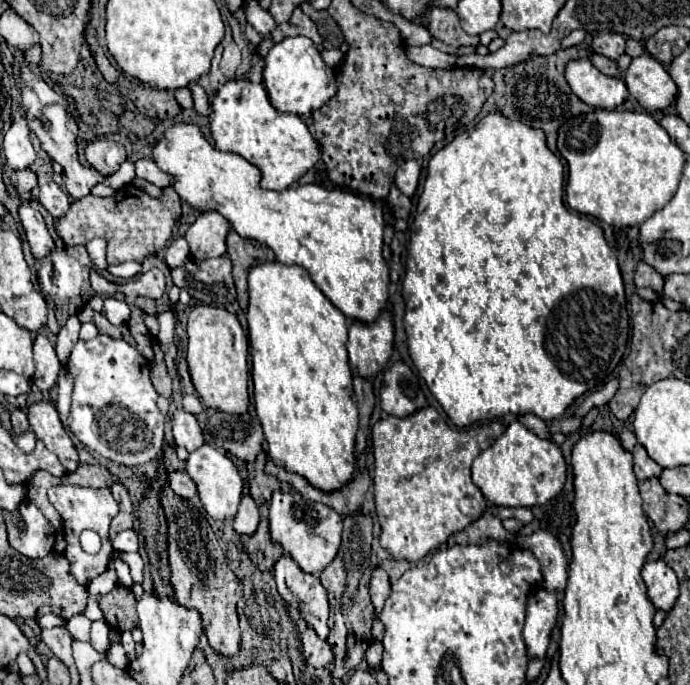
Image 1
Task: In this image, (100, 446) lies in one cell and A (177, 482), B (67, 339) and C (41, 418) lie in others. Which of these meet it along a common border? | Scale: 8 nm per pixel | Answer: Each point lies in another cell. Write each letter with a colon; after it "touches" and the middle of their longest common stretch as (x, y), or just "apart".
A: apart
B: touches (71, 351)
C: touches (73, 435)

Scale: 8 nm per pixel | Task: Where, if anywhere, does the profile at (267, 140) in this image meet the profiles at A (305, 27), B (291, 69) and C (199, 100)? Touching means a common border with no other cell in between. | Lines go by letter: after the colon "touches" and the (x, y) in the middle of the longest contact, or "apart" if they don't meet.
A: apart
B: touches (276, 107)
C: touches (209, 106)

